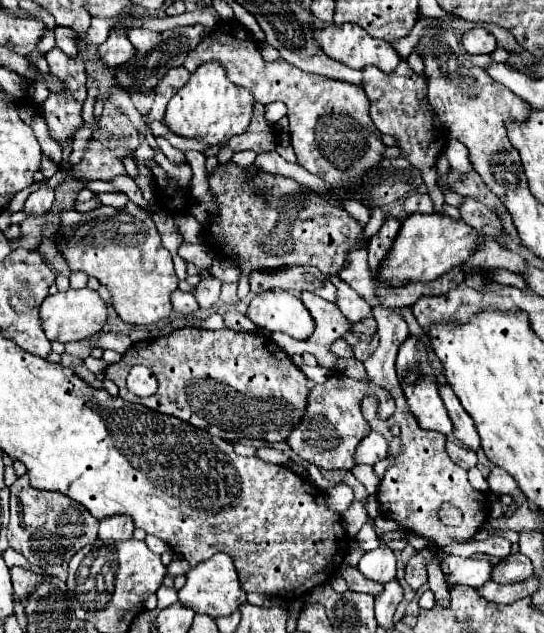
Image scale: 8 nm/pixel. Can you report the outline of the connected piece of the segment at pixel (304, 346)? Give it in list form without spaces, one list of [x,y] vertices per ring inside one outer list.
[[[308,291],[300,293],[300,301],[306,305],[306,309],[310,311],[312,319],[316,321],[316,331],[312,333],[312,337],[310,337],[308,341],[301,342],[300,340],[296,340],[280,332],[274,332],[270,336],[277,345],[280,345],[280,347],[290,355],[290,357],[296,355],[296,353],[312,353],[312,355],[318,359],[318,363],[320,363],[322,367],[326,367],[326,369],[334,369],[338,357],[336,357],[334,353],[330,353],[330,345],[332,345],[336,339],[340,339],[340,337],[343,337],[348,331],[365,335],[372,334],[371,329],[367,328],[361,321],[358,323],[350,323],[350,321],[340,313],[340,309],[338,309],[334,303],[322,299],[322,297],[314,295],[314,293],[308,293]]]

